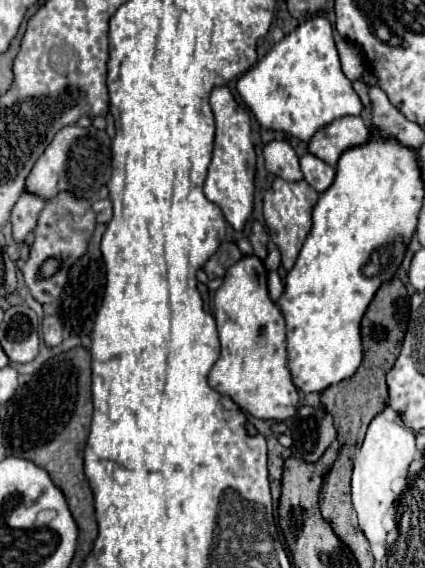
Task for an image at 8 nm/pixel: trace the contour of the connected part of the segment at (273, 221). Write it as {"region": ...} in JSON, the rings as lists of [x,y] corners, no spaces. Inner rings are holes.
{"region":[[[276,177],[272,187],[264,194],[264,223],[270,233],[270,239],[276,243],[276,247],[282,253],[282,267],[286,271],[290,271],[294,267],[294,261],[302,249],[302,243],[312,229],[312,207],[316,201],[318,201],[318,191],[314,187],[310,187],[304,179],[302,181],[284,181],[284,179]]]}

